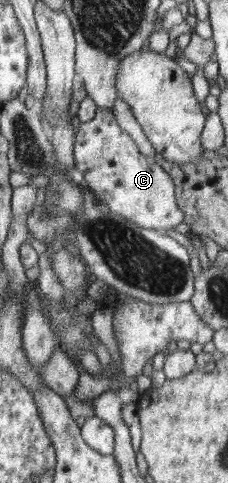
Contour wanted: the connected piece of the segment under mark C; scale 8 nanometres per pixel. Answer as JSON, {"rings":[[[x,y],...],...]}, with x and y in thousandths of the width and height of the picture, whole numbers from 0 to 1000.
{"rings":[[[430,224],[408,248],[355,255],[333,273],[325,329],[333,348],[364,356],[377,391],[417,400],[421,420],[469,424],[496,441],[526,443],[632,474],[706,478],[750,478],[811,458],[811,443],[785,433],[750,364],[675,327],[627,323],[610,315],[583,288],[513,257],[487,226]]]}

